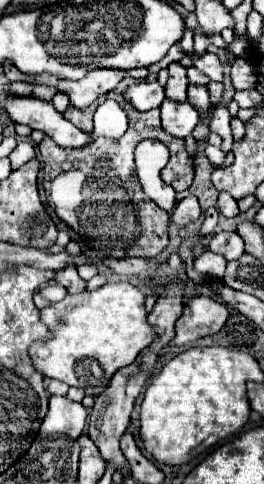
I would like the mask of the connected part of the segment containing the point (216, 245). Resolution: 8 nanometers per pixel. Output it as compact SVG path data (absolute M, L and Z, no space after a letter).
M218 232L212 236L208 248L216 254L222 254L226 260L238 260L244 254L244 242L236 232Z

